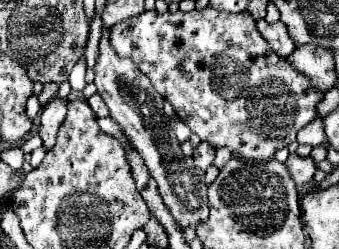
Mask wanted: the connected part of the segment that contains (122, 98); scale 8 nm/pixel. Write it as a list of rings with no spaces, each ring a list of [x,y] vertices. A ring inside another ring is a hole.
[[[104,28],[102,40],[100,40],[100,58],[94,66],[94,84],[98,88],[98,94],[110,108],[110,116],[120,124],[124,134],[132,140],[136,150],[144,158],[144,166],[150,172],[150,178],[156,180],[158,192],[164,200],[164,206],[172,212],[176,218],[176,224],[186,228],[198,228],[208,218],[208,184],[200,174],[194,172],[194,164],[190,156],[182,156],[178,138],[174,136],[172,128],[168,126],[168,116],[162,110],[164,98],[156,92],[156,88],[150,84],[148,76],[144,76],[138,66],[132,60],[118,58],[108,42],[108,28]]]

